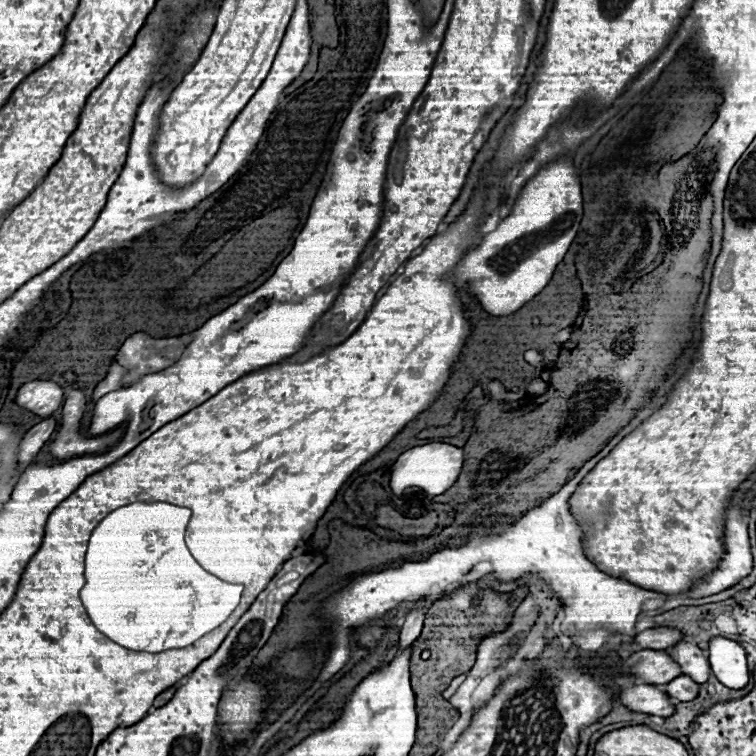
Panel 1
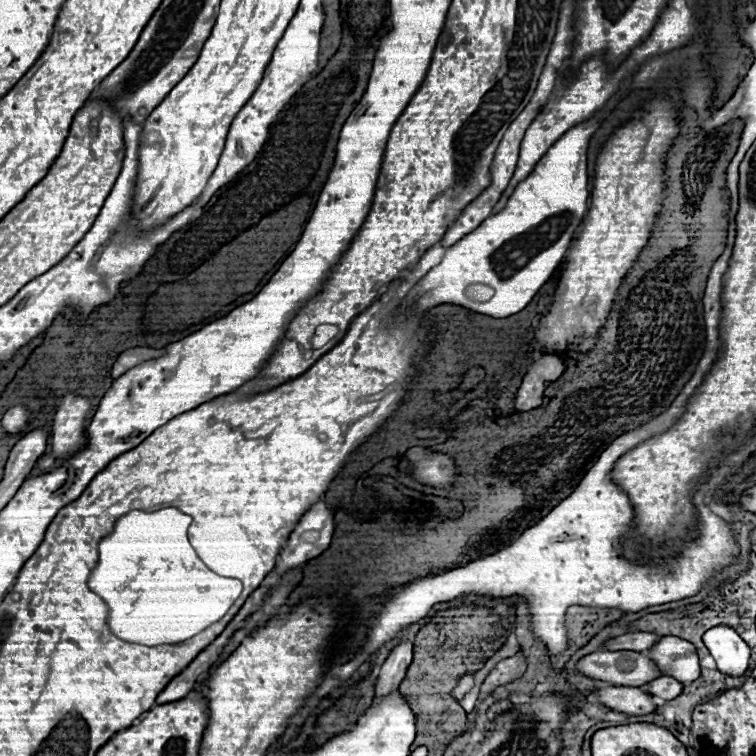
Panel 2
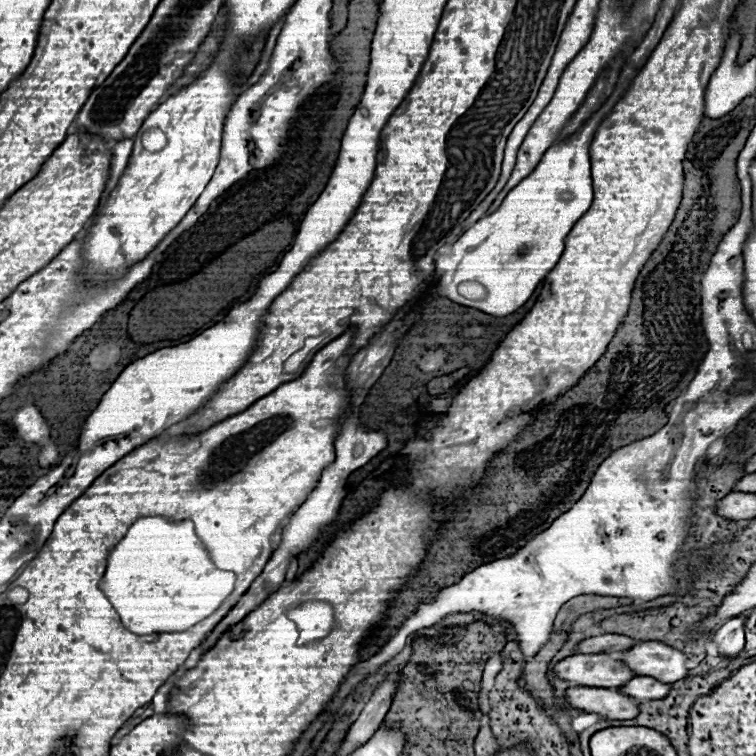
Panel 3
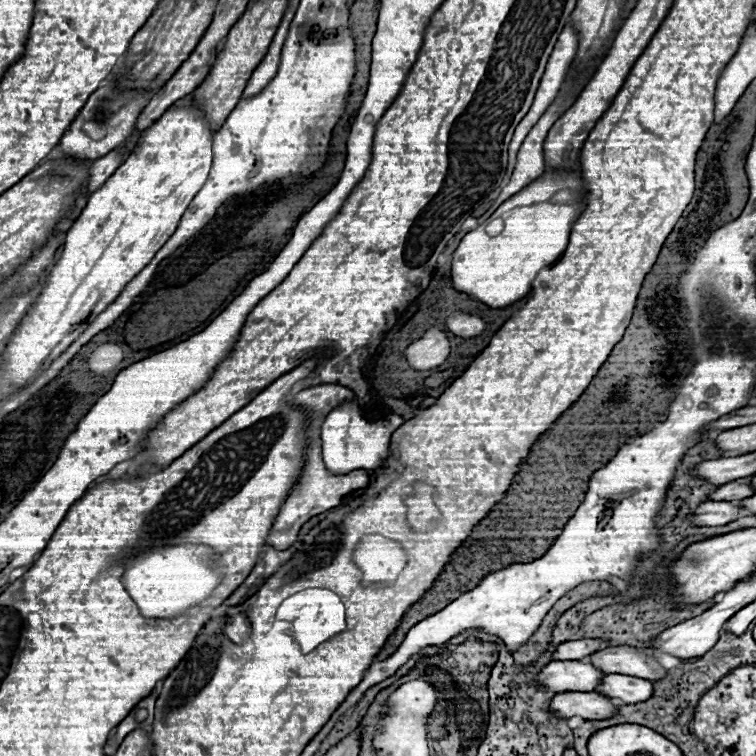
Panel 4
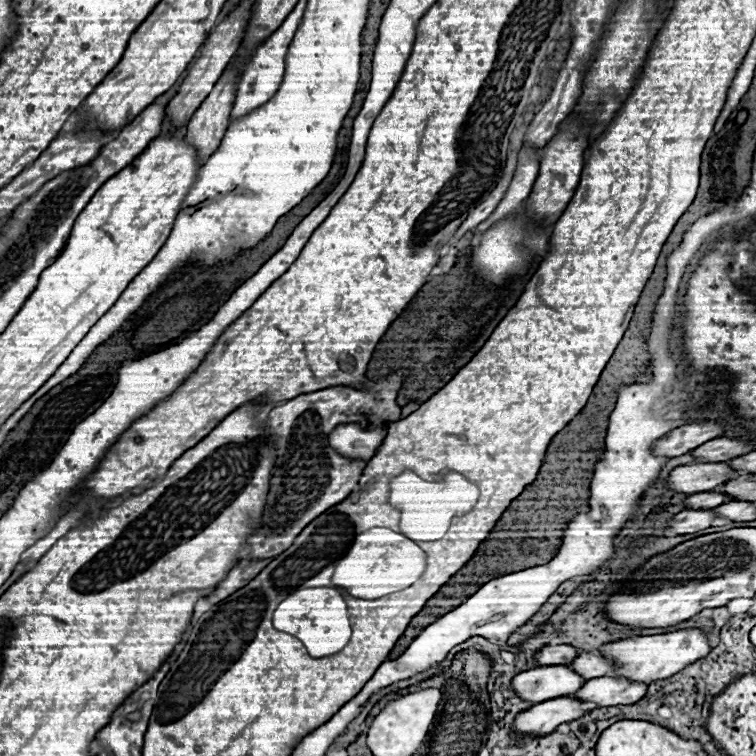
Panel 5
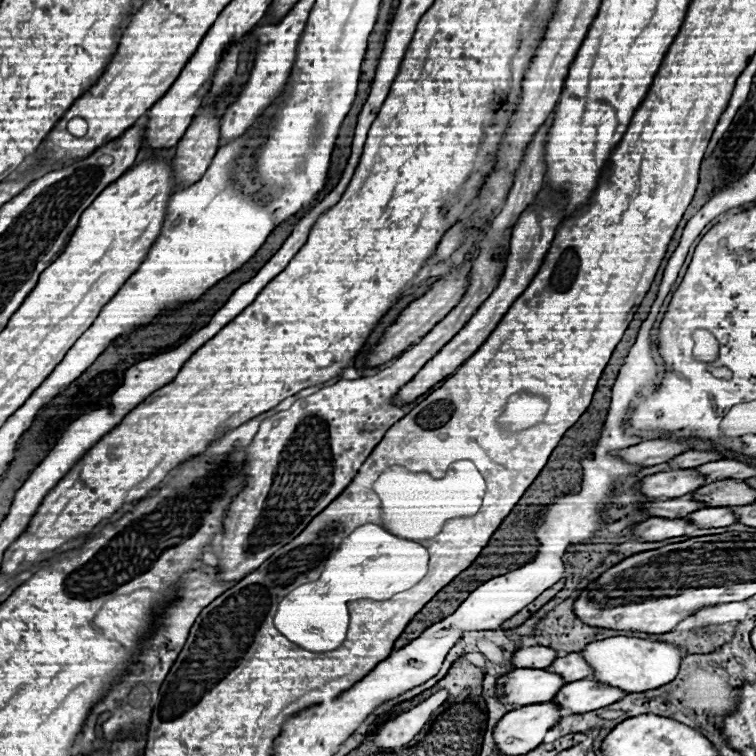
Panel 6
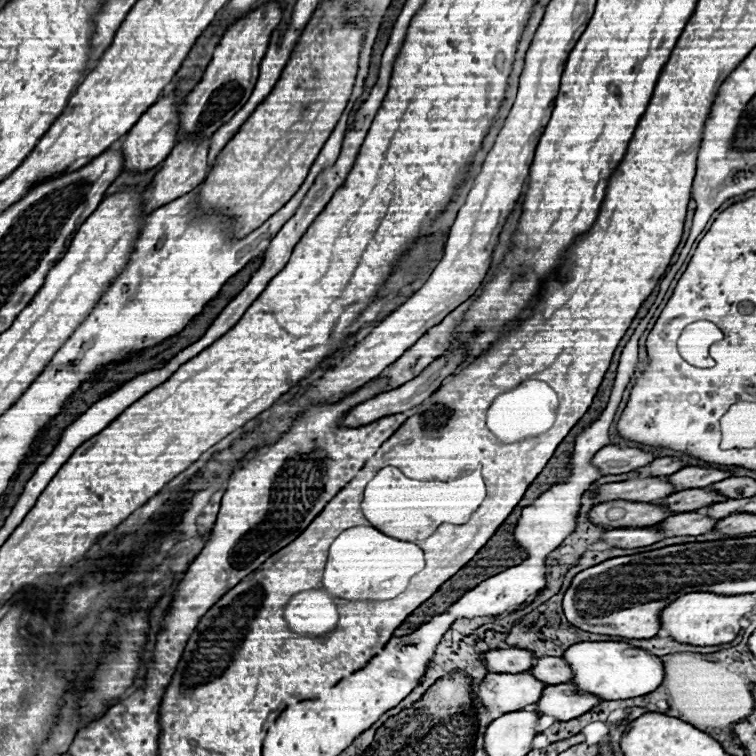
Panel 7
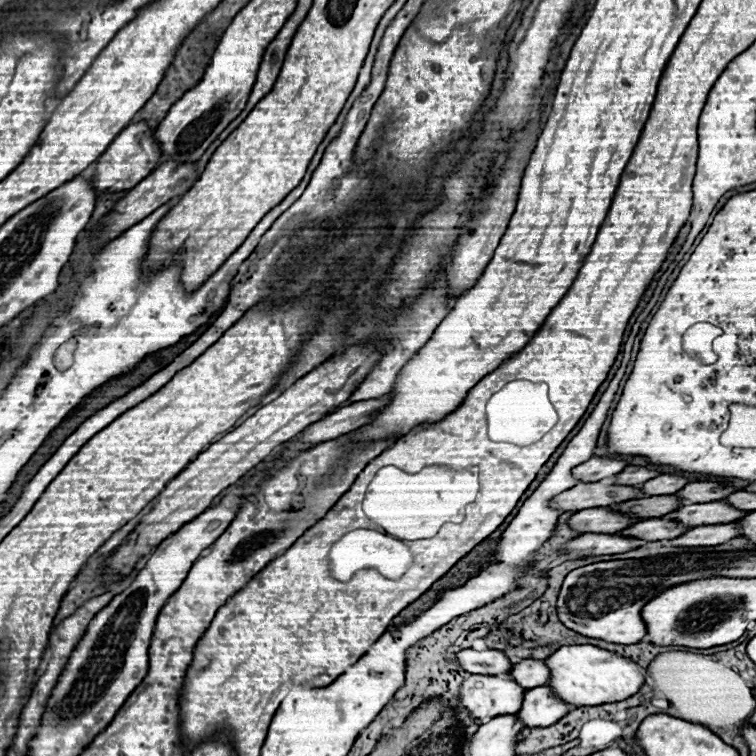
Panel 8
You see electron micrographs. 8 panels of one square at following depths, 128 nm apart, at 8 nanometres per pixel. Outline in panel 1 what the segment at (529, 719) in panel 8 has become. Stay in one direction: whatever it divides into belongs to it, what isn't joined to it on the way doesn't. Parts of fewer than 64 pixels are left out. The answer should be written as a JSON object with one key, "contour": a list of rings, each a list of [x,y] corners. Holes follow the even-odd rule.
{"contour":[[[688,676],[674,678],[672,682],[666,684],[666,694],[674,702],[690,702],[698,696],[698,692],[700,692],[700,684],[692,682],[692,678],[688,678]]]}

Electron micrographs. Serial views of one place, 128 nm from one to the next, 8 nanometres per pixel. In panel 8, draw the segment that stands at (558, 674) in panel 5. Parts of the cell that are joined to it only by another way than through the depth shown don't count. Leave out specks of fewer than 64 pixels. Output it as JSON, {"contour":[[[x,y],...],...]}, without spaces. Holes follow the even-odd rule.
{"contour":[[[472,674],[460,688],[460,702],[480,722],[498,714],[516,714],[522,706],[526,688],[506,676]]]}

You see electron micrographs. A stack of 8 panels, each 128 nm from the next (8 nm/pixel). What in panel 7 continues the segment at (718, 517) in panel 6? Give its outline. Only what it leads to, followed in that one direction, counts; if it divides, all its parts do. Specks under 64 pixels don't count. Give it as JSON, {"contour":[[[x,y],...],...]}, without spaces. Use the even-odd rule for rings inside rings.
{"contour":[[[688,512],[688,514],[674,514],[672,518],[660,522],[656,528],[664,530],[670,536],[698,536],[704,532],[710,532],[716,526],[716,518],[710,518],[706,514]]]}

